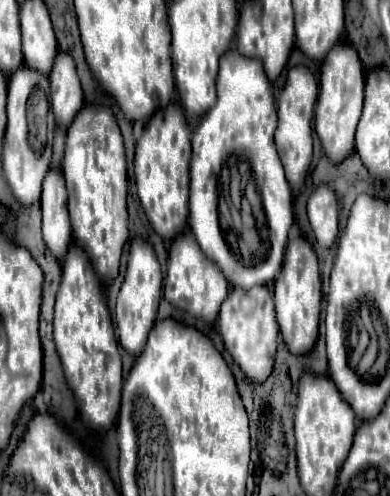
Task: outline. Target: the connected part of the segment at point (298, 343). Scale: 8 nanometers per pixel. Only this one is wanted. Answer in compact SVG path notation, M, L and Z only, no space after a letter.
M293 231L289 237L283 271L275 279L273 293L275 293L275 311L277 311L279 331L283 335L287 349L293 355L307 355L319 337L321 277L319 277L319 267L317 267L317 255L299 231Z

